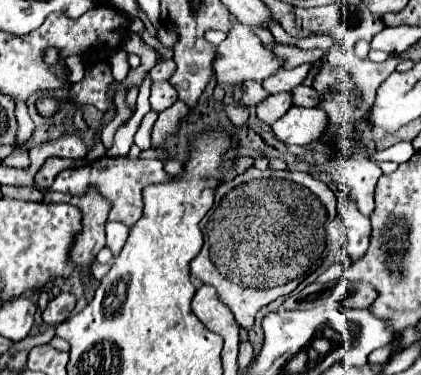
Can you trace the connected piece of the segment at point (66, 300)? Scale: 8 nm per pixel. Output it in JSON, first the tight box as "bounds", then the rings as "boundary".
{"bounds":[43,293,75,325],"boundary":[[[59,293],[53,301],[47,303],[43,311],[43,321],[47,325],[59,325],[69,317],[73,307],[75,307],[75,297],[71,293]]]}

